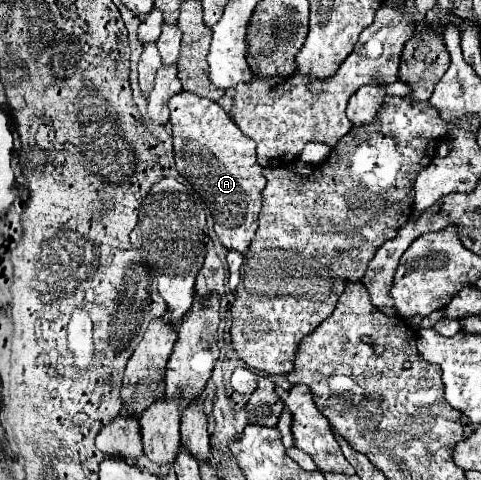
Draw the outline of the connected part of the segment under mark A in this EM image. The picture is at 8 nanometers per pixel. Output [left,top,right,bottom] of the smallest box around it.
[169,92,265,252]

